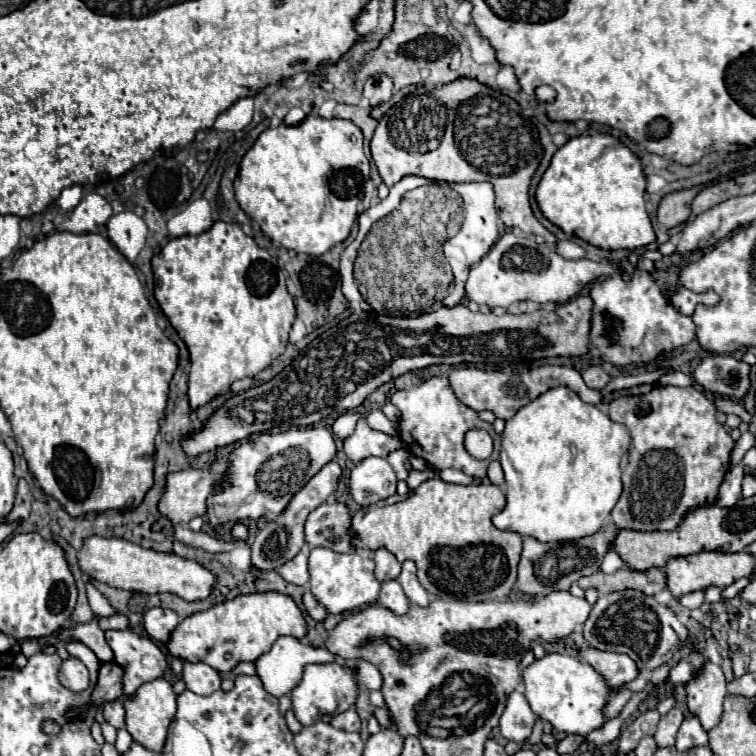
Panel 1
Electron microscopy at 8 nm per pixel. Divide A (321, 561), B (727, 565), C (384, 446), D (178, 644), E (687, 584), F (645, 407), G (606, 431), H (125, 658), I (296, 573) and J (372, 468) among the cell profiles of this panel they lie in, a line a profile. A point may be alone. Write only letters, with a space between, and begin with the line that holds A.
A
B E
C
D
F
G
H
I
J

